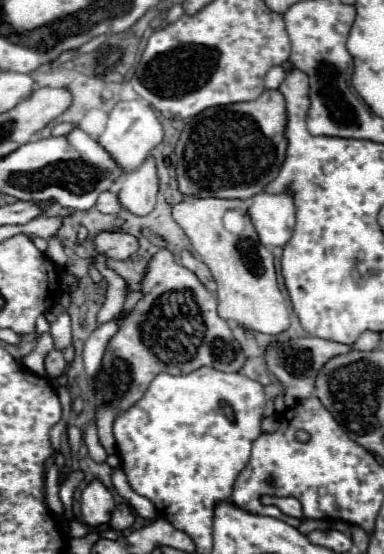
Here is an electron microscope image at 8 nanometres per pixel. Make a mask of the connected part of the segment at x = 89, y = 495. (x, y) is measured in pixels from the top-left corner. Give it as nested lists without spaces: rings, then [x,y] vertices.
[[[93,480],[81,494],[81,518],[89,526],[107,524],[111,512],[115,510],[115,500],[99,480]]]

